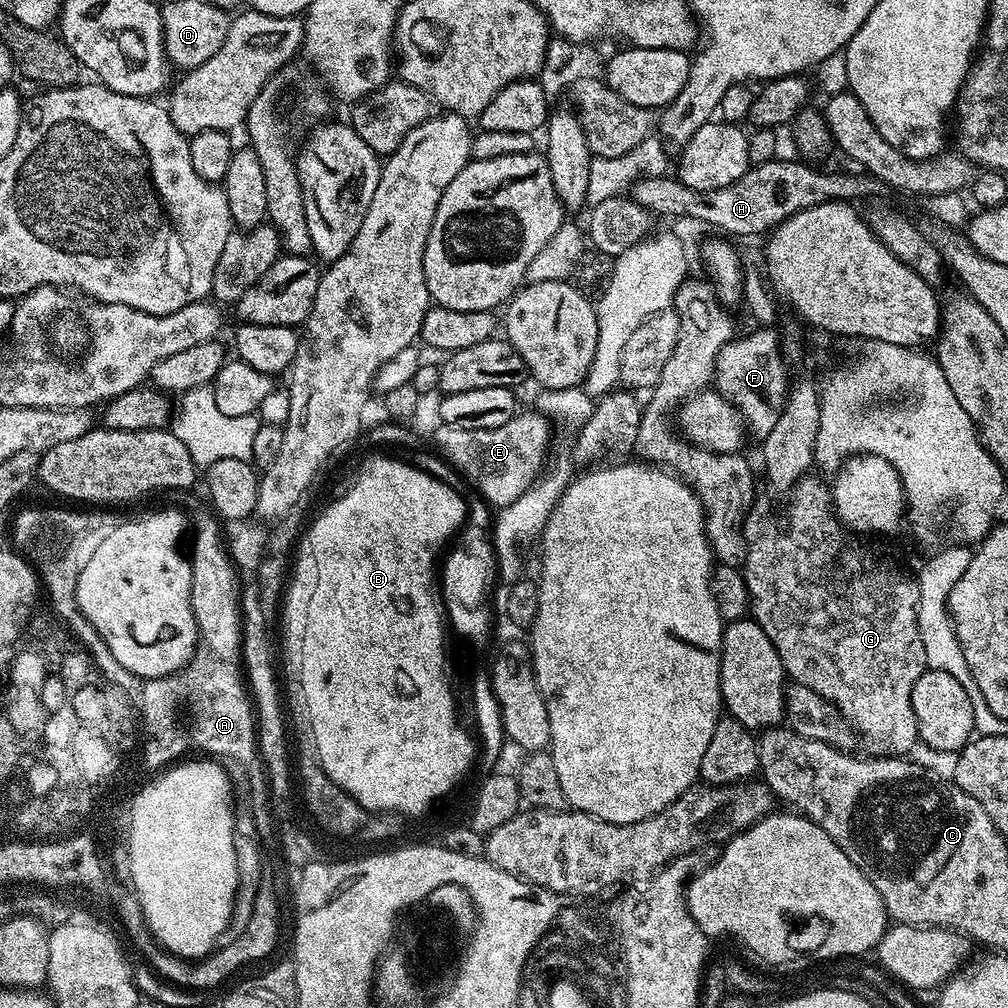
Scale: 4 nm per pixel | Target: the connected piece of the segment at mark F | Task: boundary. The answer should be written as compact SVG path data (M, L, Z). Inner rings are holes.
M757 327L745 336L737 335L722 350L716 359L715 391L731 402L744 418L747 431L764 441L774 430L774 425L784 409L790 387L790 375L784 369L786 357L782 351L782 340L771 327Z

